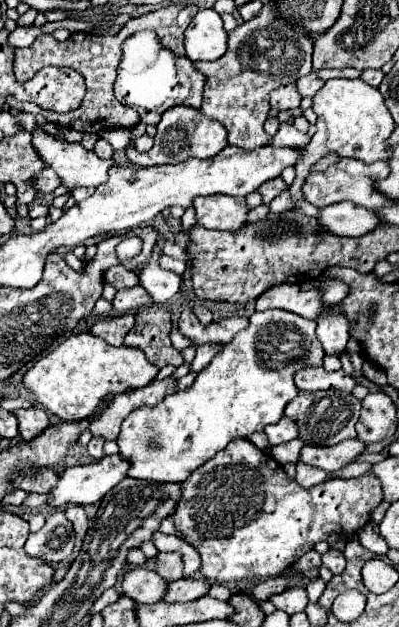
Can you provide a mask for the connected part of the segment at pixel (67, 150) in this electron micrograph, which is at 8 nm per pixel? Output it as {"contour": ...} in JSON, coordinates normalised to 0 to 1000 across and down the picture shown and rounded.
{"contour":[[[105,206],[85,209],[80,228],[85,228],[95,247],[105,250],[105,257],[150,279],[155,295],[165,295],[170,301],[185,301],[185,298],[246,298],[246,295],[266,292],[271,270],[296,263],[286,254],[251,254],[236,241],[211,238],[201,228],[170,228],[170,225],[140,222],[140,219],[130,219],[125,212],[115,212]]]}

